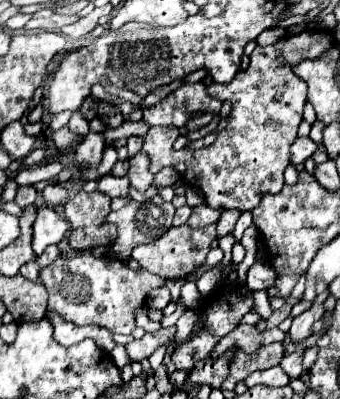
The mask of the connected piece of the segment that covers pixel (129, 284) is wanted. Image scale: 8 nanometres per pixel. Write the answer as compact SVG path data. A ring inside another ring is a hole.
M90 249L76 251L74 257L66 257L64 253L60 253L52 265L48 265L40 271L40 281L44 283L44 287L48 289L48 295L50 295L48 311L58 313L64 321L70 321L74 325L100 325L100 327L106 327L110 333L124 333L124 335L130 335L134 331L134 327L136 327L134 313L138 307L144 305L148 293L166 283L166 279L162 279L154 273L148 273L142 267L130 269L122 259L116 259L110 255L96 257Z

